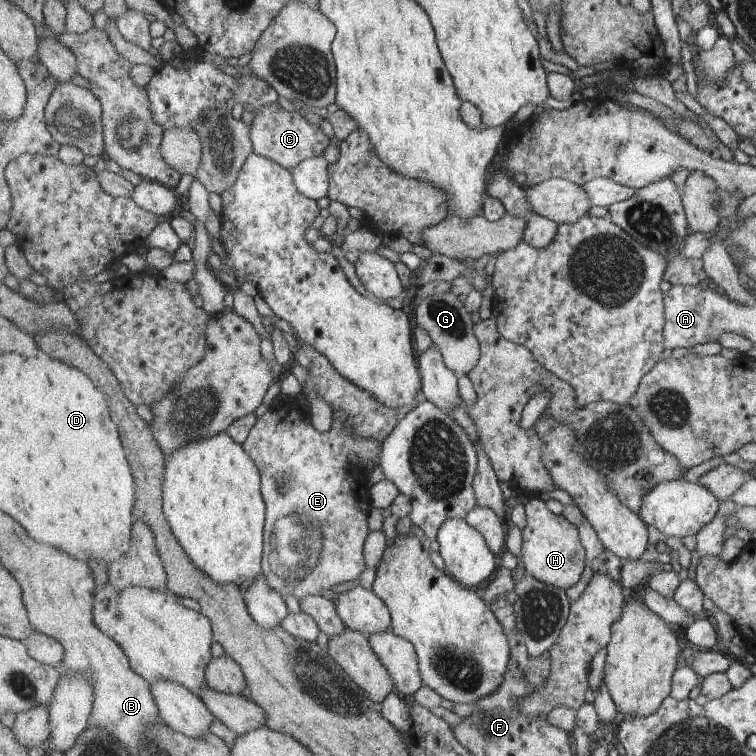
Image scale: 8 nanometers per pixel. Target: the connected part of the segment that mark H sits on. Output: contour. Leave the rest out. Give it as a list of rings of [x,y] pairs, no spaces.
[[[539,497],[531,498],[526,504],[527,526],[522,531],[521,558],[524,568],[537,580],[568,589],[581,580],[585,572],[585,546],[581,544],[579,527],[567,522],[565,516],[553,514],[549,506]]]

